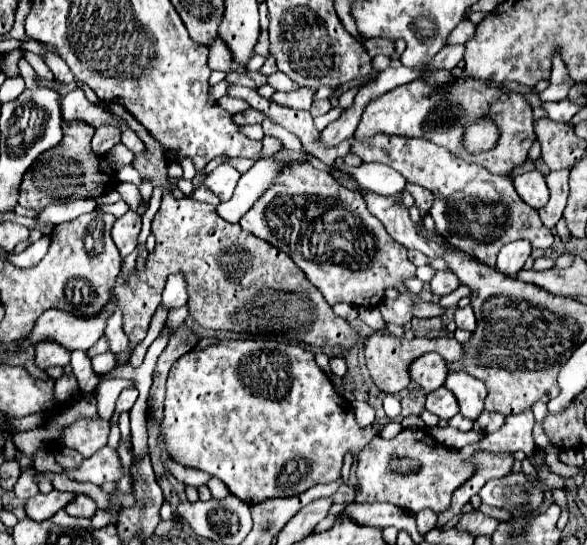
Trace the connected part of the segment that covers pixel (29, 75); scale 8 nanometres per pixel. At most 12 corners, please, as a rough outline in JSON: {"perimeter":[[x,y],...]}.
{"perimeter":[[19,61],[21,77],[29,89],[37,89],[37,73],[27,61]]}

